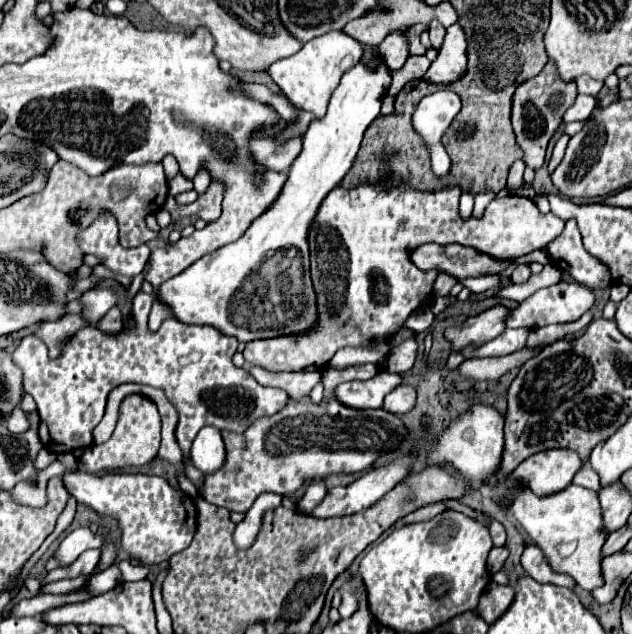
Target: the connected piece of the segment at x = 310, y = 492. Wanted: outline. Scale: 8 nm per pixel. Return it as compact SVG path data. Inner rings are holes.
M321 478L321 480L313 480L313 482L311 482L311 486L307 488L305 496L303 496L303 498L301 498L301 502L297 504L297 508L299 508L301 512L309 514L309 512L319 504L319 500L321 500L325 494L327 494L325 480L323 480L323 478Z

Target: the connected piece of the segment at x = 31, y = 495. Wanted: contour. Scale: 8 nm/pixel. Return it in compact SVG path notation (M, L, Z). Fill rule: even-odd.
M55 460L49 468L45 468L37 474L35 482L31 480L23 480L21 484L17 484L11 491L13 498L25 505L33 507L43 507L47 504L46 487L50 478L53 476L59 476L59 474L65 474L67 468Z

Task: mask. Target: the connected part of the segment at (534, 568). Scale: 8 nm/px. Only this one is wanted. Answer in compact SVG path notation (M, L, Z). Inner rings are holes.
M537 546L525 548L525 552L521 556L521 566L533 580L537 580L541 584L545 582L545 584L555 584L555 586L566 586L567 588L576 586L569 575L557 574L557 572L553 572L553 568L549 568L549 562L545 560L545 556L541 556L541 550Z

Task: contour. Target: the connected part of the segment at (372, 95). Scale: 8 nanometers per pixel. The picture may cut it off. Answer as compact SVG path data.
M357 62L353 70L343 74L329 100L325 118L309 124L303 136L303 152L293 162L275 204L261 214L237 242L203 256L181 274L155 288L155 298L169 306L177 320L213 326L221 334L235 336L245 344L305 334L317 324L317 296L309 274L307 232L321 200L349 172L363 132L379 116L381 100L389 84L391 72L383 62L375 68Z

